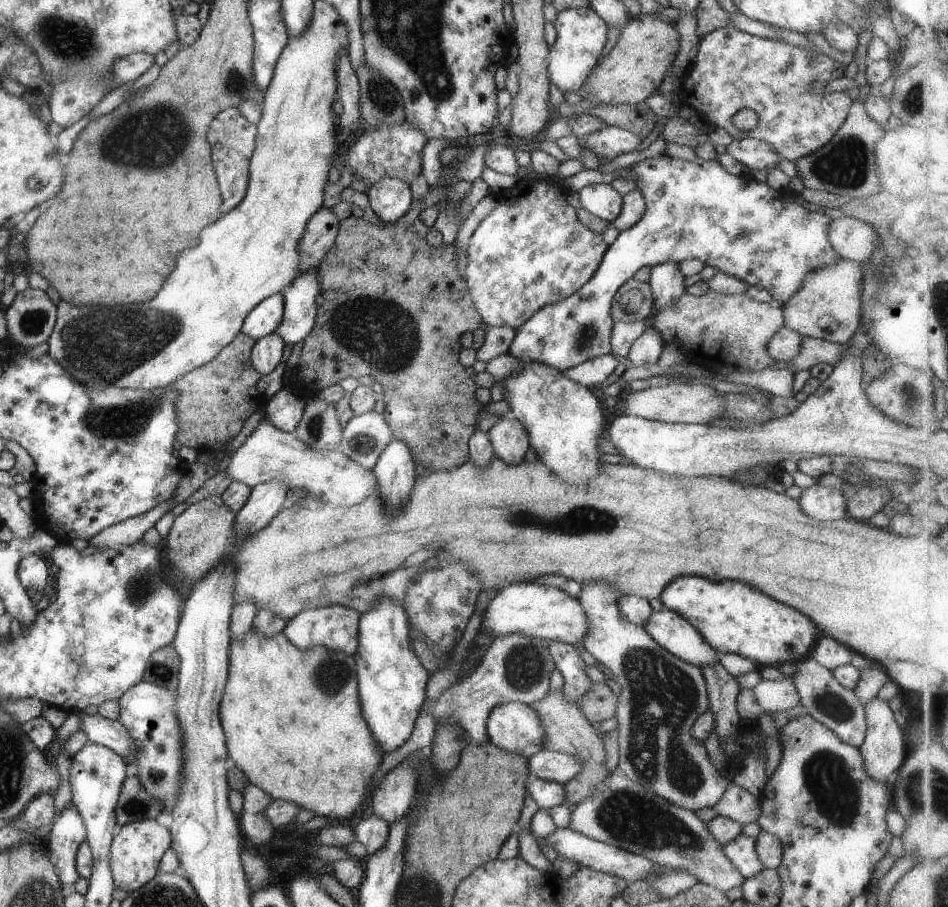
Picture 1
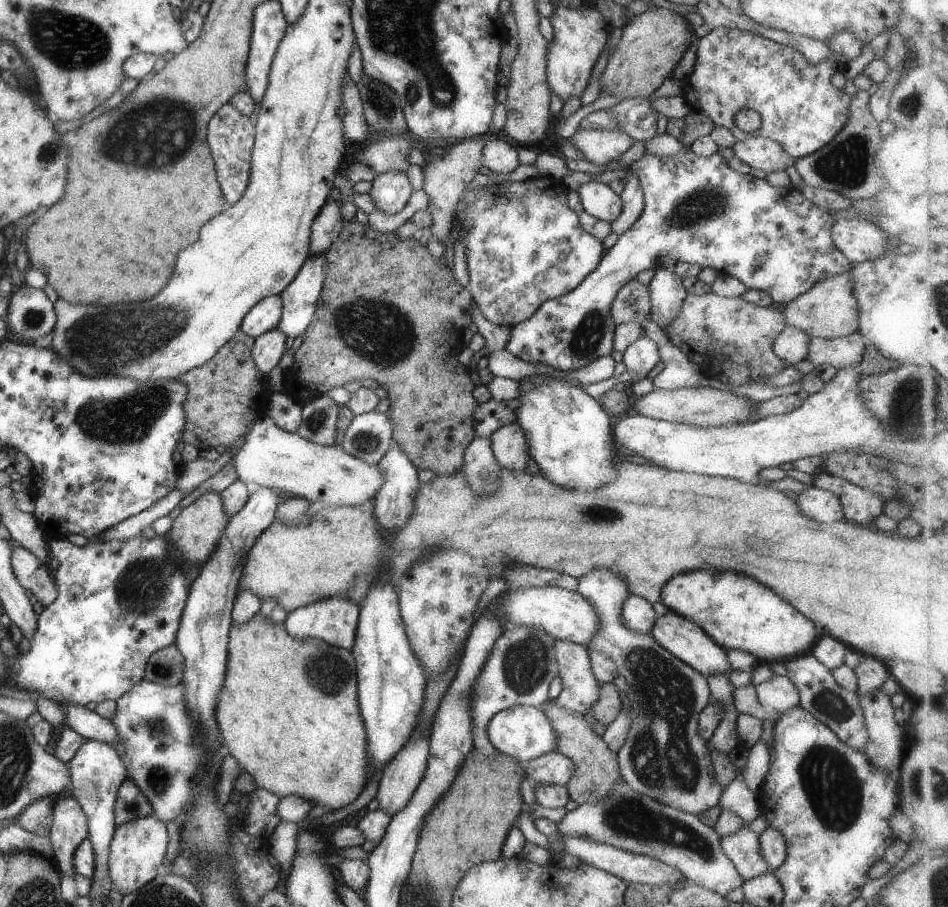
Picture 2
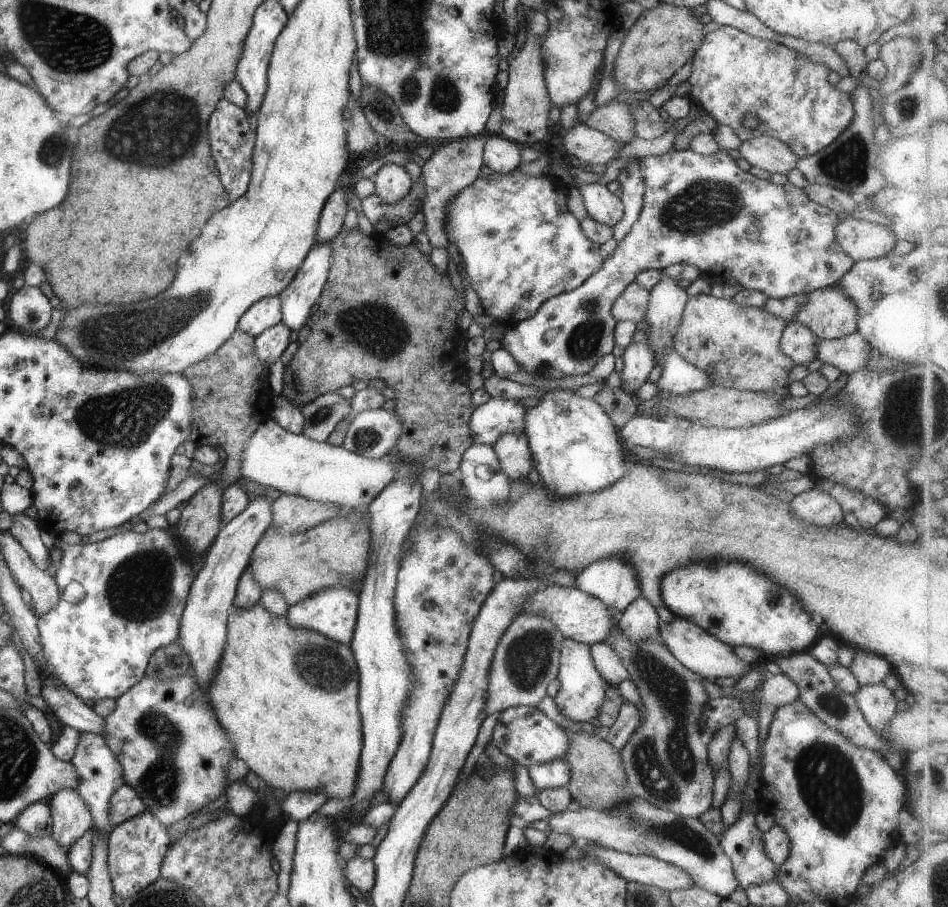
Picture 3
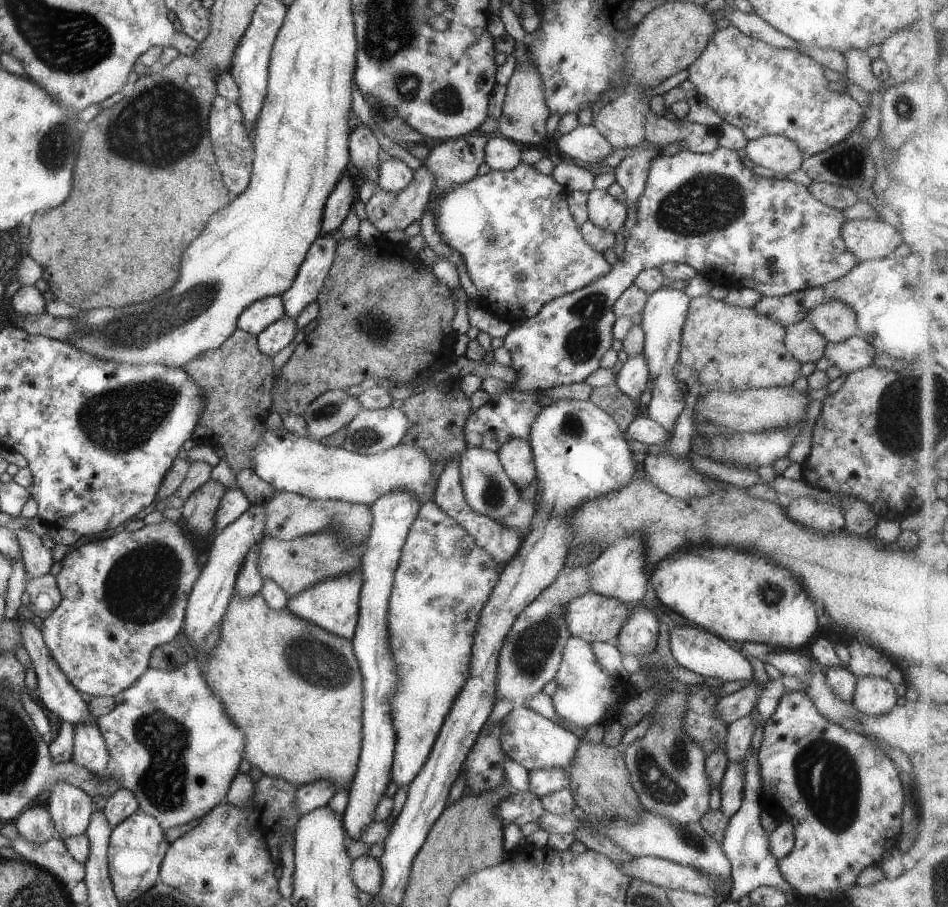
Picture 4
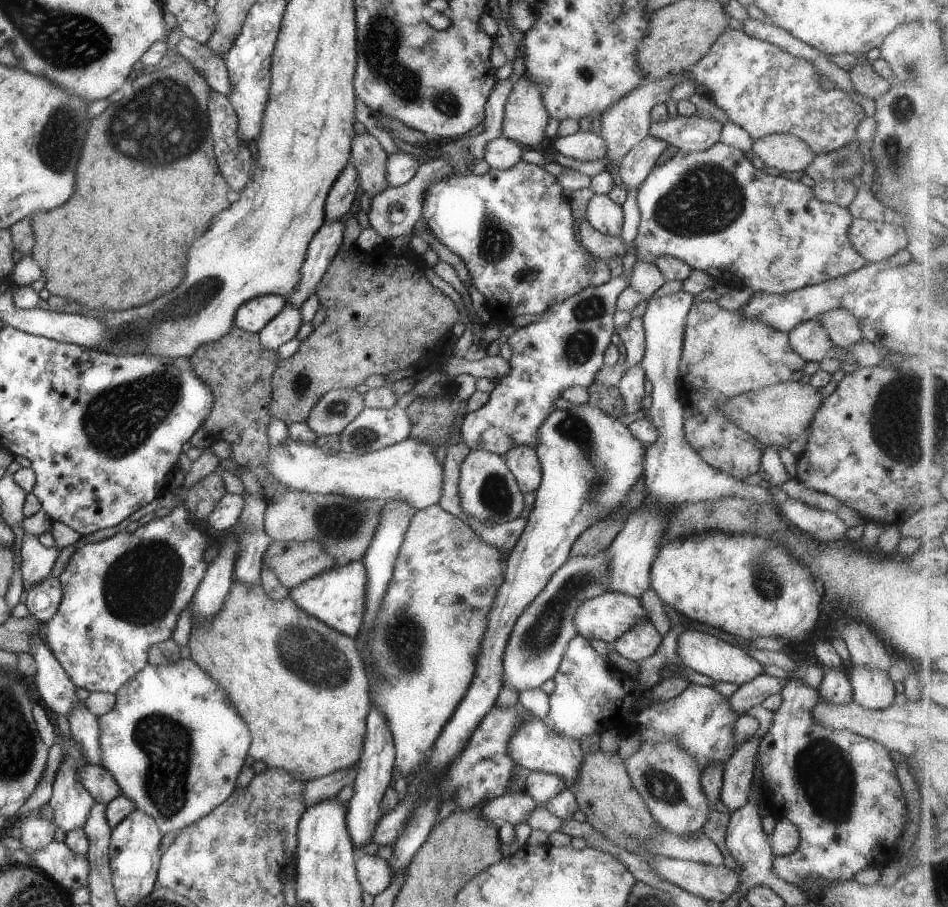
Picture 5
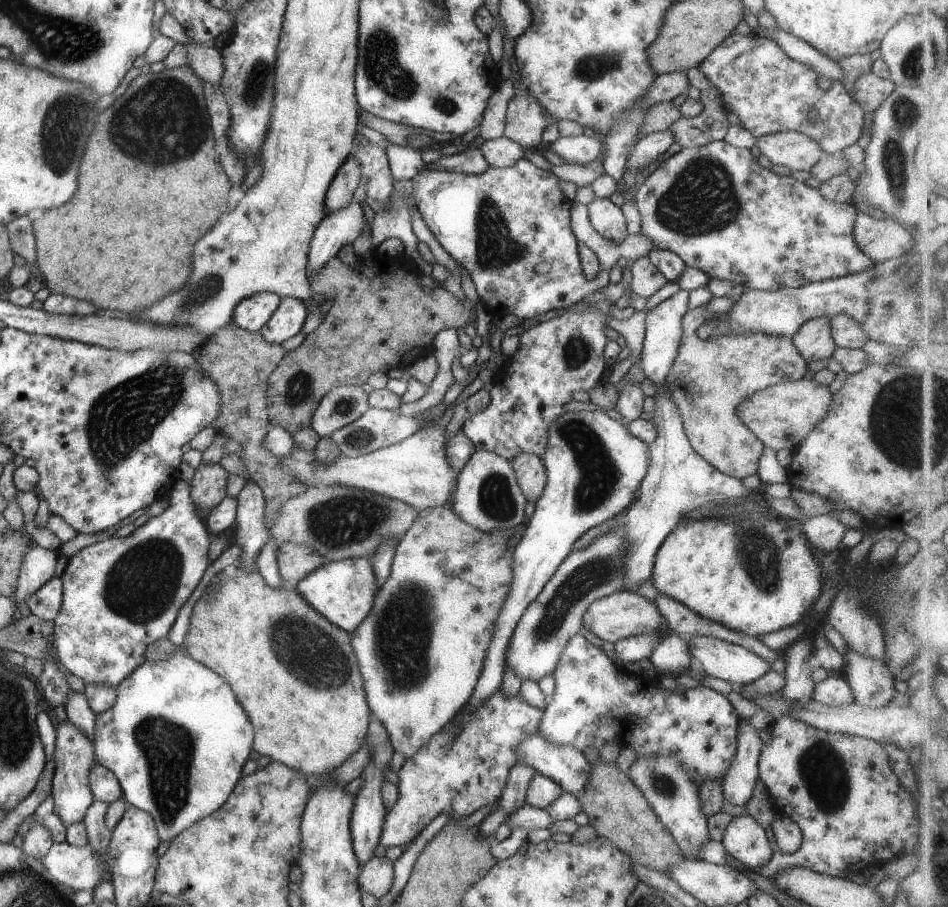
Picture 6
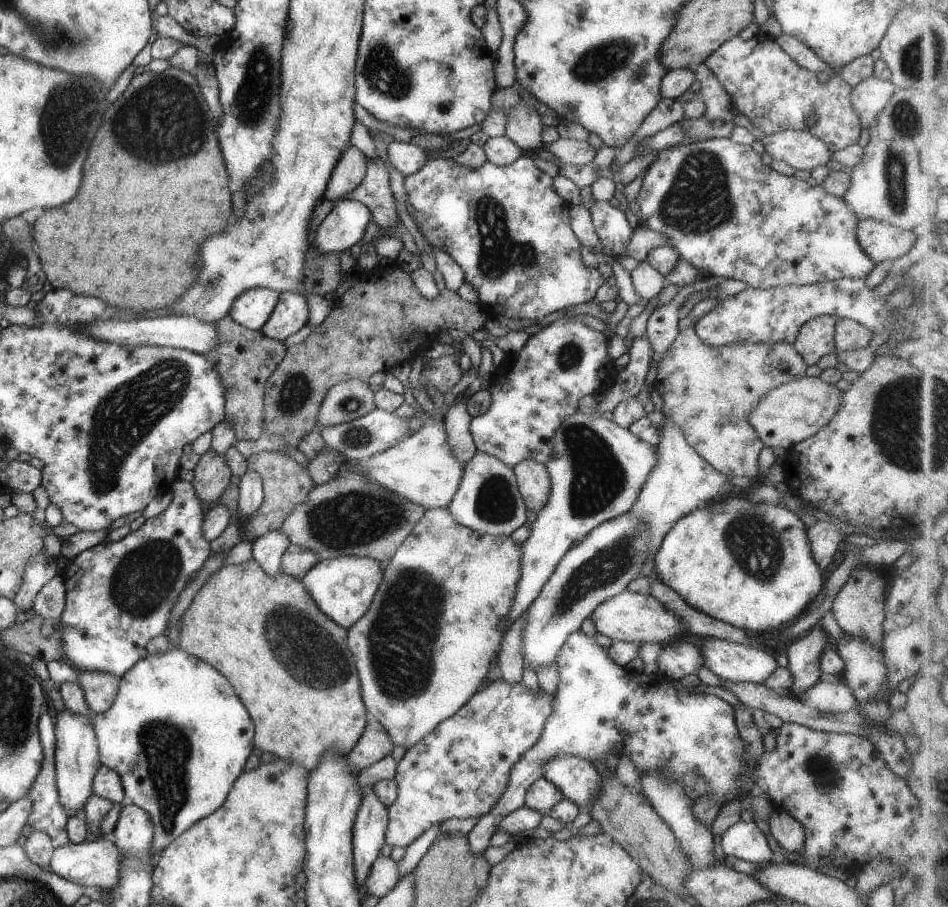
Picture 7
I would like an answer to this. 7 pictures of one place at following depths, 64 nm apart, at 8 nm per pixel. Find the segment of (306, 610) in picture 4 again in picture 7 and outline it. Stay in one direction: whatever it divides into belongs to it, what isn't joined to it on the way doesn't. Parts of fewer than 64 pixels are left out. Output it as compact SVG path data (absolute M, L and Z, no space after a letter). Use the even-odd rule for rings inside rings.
M341 556L317 561L301 577L301 584L329 620L347 629L369 608L381 577L380 562L367 557Z

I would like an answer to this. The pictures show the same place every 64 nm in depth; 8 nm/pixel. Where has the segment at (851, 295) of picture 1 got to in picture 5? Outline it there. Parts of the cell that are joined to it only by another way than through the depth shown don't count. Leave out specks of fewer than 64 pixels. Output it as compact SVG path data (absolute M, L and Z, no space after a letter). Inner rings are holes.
M843 308L827 310L815 319L819 326L827 332L832 344L837 347L847 348L862 339L856 318Z

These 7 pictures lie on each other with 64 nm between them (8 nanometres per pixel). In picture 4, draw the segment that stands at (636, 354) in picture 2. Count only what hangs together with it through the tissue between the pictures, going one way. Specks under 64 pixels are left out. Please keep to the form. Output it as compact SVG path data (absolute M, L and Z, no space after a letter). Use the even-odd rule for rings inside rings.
M642 354L626 356L625 363L616 374L616 385L639 406L639 396L645 388L645 382L649 379L649 371Z

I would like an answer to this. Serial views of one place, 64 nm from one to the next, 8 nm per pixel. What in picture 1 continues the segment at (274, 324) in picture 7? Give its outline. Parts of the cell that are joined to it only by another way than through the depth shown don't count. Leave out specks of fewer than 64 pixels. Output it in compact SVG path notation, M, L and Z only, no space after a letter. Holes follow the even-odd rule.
M274 332L259 338L250 349L250 366L260 376L272 372L283 358L284 345Z

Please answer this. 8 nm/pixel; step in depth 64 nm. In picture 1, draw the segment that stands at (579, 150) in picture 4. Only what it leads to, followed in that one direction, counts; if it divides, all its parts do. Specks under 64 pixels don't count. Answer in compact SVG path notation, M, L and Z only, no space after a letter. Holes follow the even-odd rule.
M604 124L599 131L579 138L579 143L598 157L613 159L618 155L632 152L642 139L641 136L620 127Z

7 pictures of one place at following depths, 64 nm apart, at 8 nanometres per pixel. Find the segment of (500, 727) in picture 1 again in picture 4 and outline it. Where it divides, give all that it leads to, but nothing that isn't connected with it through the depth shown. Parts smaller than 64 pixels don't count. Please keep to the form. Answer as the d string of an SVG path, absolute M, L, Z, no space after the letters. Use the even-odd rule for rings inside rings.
M522 704L515 705L501 720L501 730L499 730L499 746L503 750L503 754L508 756L510 760L521 764L523 768L528 770L537 770L540 768L563 768L567 773L567 769L571 766L575 748L579 746L580 738L577 738L571 731L567 731L556 725L554 722L541 718L539 714L535 714L533 710L527 710Z

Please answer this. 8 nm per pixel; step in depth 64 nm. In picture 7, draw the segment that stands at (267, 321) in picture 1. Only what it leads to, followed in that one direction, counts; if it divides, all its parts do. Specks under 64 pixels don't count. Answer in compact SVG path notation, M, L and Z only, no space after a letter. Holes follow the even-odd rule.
M247 288L229 306L229 318L239 326L259 331L278 301L278 293L269 288Z

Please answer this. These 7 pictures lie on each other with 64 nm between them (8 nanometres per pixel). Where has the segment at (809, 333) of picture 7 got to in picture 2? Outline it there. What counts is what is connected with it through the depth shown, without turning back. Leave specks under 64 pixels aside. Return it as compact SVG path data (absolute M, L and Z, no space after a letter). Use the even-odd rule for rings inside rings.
M785 326L773 340L772 354L784 361L785 364L795 364L804 360L809 337L801 333L798 329L791 326Z

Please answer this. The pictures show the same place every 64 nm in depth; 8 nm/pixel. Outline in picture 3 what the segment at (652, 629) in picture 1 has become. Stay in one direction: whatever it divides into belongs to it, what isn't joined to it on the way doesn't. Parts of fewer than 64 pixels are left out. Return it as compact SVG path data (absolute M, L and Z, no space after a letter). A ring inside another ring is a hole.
M673 616L671 622L660 623L657 635L662 645L682 666L702 678L714 680L720 677L743 676L749 670L733 655L731 647L717 641L711 634L705 633L705 630L686 619Z

